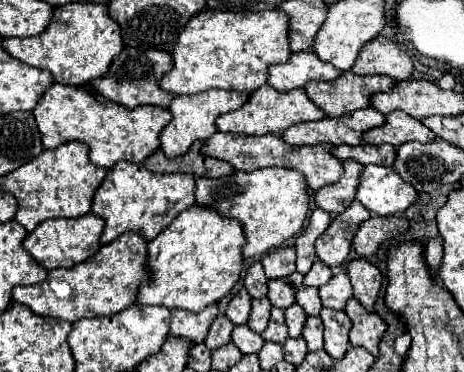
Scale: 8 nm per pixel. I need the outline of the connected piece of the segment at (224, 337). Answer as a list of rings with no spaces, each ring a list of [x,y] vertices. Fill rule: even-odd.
[[[218,316],[218,318],[214,320],[214,324],[210,326],[210,332],[208,332],[204,344],[206,344],[210,350],[216,350],[218,346],[228,344],[228,342],[230,342],[232,328],[234,328],[234,324],[232,324],[226,316]]]

